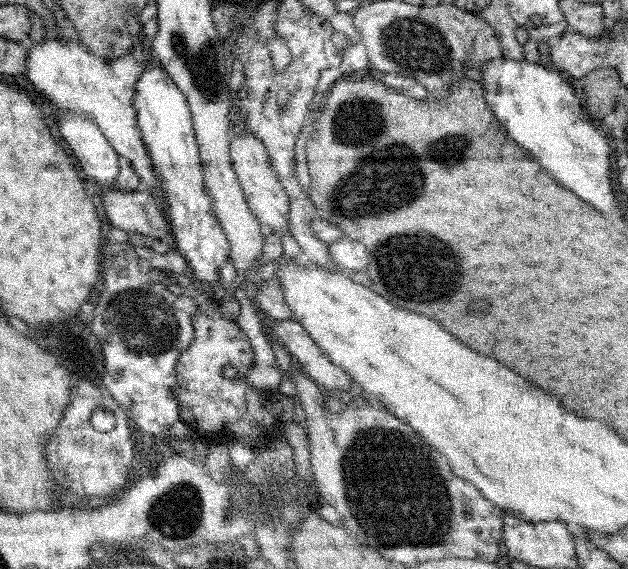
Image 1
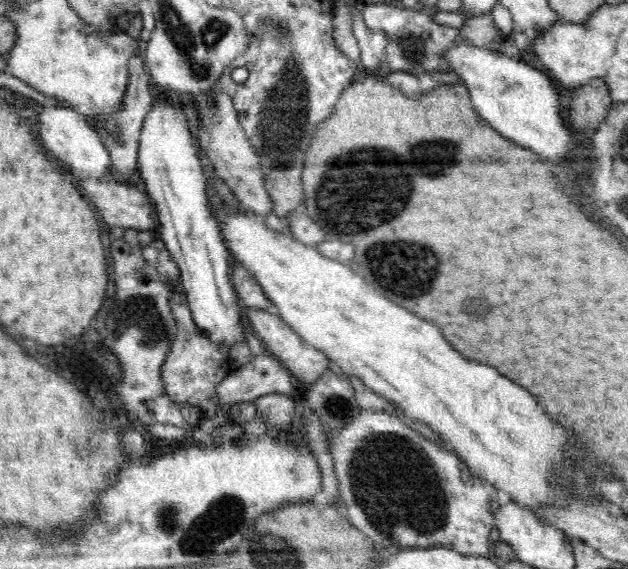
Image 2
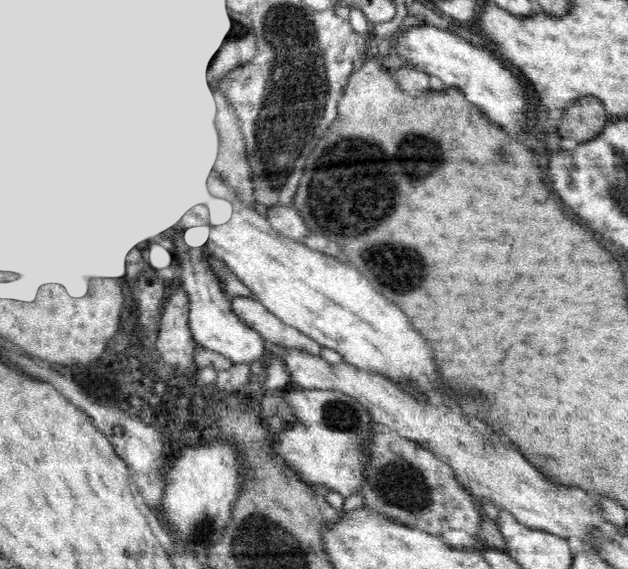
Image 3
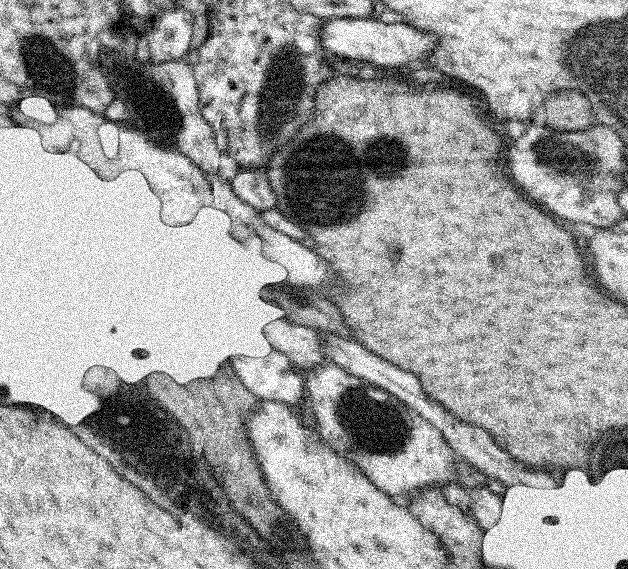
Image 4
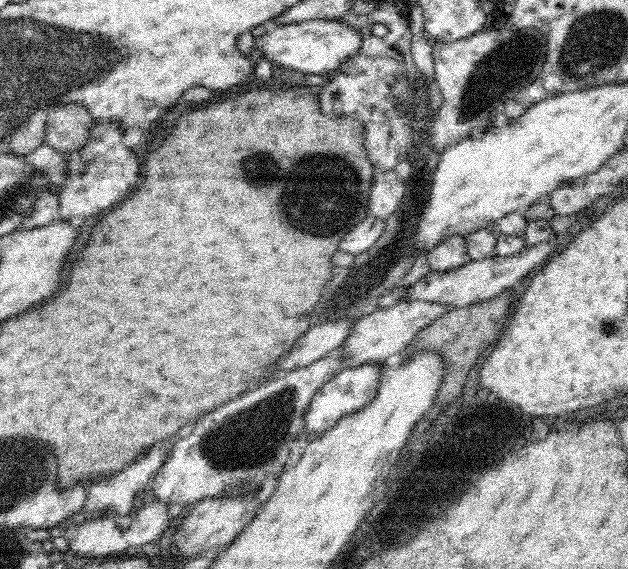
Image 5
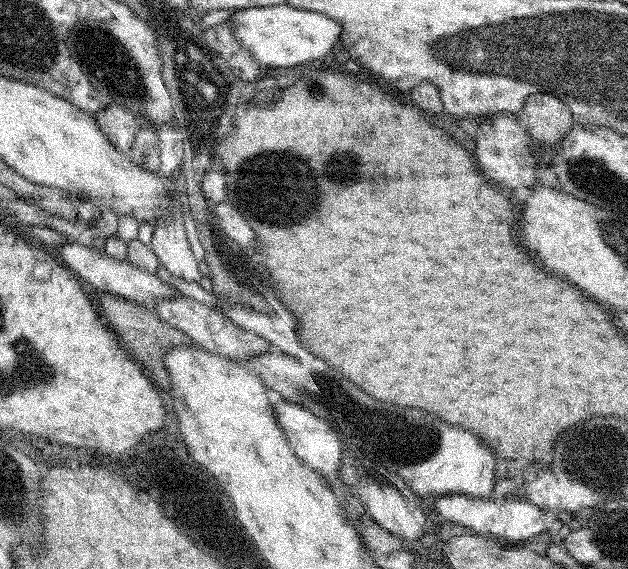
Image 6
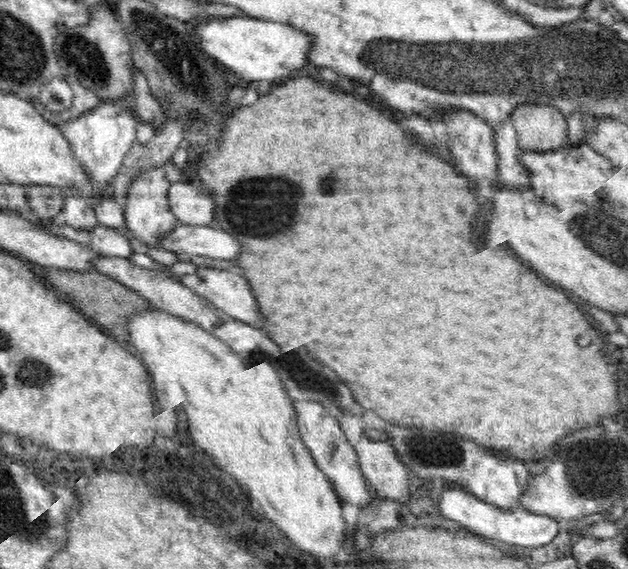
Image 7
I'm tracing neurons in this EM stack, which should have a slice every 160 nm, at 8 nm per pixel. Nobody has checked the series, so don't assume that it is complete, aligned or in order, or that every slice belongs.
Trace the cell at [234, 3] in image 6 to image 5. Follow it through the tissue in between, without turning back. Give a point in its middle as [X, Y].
[325, 7]

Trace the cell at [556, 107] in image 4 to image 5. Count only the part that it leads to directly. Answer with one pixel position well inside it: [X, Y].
[67, 127]

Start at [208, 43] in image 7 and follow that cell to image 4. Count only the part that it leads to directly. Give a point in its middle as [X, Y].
[345, 40]

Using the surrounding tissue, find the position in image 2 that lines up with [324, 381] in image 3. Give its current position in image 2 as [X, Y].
[321, 381]

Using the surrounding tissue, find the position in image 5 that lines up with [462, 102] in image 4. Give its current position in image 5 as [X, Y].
[166, 112]

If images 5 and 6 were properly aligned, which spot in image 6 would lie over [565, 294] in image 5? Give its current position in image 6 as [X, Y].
[71, 315]

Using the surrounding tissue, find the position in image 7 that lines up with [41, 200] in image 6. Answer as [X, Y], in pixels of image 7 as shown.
[11, 195]

